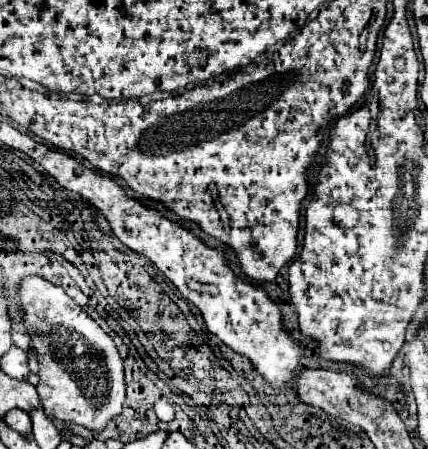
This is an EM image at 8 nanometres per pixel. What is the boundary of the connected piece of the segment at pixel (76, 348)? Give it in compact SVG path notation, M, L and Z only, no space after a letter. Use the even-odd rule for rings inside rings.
M38 275L20 279L18 309L38 357L40 383L36 385L36 391L46 415L66 425L76 423L92 431L102 431L106 423L122 413L126 395L124 363L112 337L108 337L108 333L104 337L104 329L88 317L60 285ZM100 331L102 339L110 339L108 355L100 355Z

